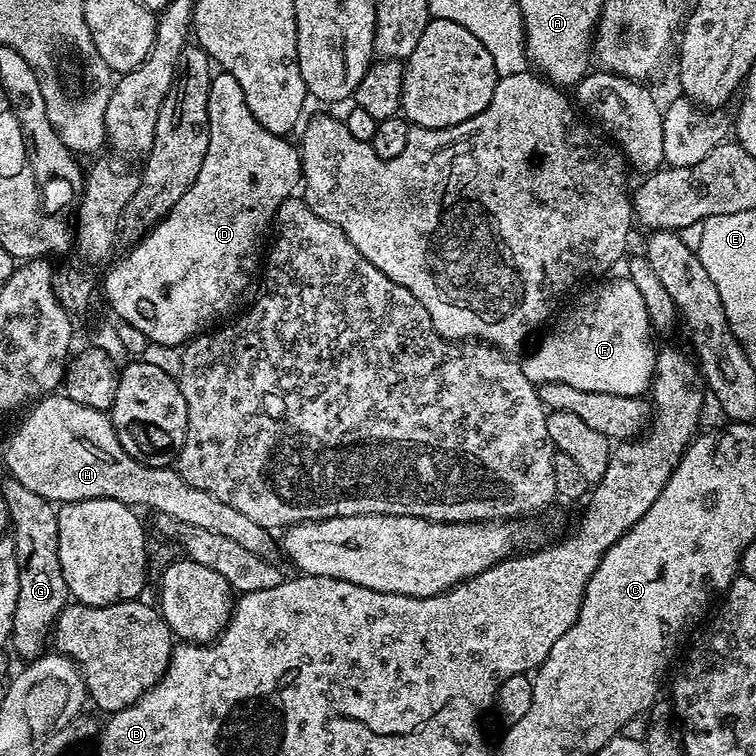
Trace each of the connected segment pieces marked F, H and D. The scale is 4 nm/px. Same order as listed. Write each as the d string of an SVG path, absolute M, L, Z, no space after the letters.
M629 278L608 280L580 296L580 301L568 312L568 317L529 354L523 357L522 367L526 378L534 385L562 382L575 386L577 390L622 394L643 397L652 387L652 376L656 373L657 345L652 345L654 327L647 314L646 302L638 287Z
M53 394L37 400L20 418L20 425L4 448L4 464L8 467L7 475L22 482L26 490L34 490L34 494L57 505L106 498L137 509L152 508L155 513L170 514L175 520L186 522L186 526L198 526L210 530L210 534L231 538L259 556L271 557L275 548L277 551L277 541L272 541L269 529L258 526L246 514L238 514L234 506L226 506L214 494L190 486L175 467L146 466L130 458L122 442L118 442L108 412L90 410L90 406L82 406L69 396Z
M220 70L213 75L209 90L209 146L197 180L167 217L158 221L139 244L123 253L124 257L105 274L105 284L103 278L102 292L104 288L108 304L120 320L142 330L151 343L183 346L207 333L217 322L231 317L235 308L243 309L249 303L252 287L258 284L266 241L278 206L295 193L292 191L302 180L300 149L290 141L270 134L250 114L246 94L242 94L242 86L238 86L234 74Z

